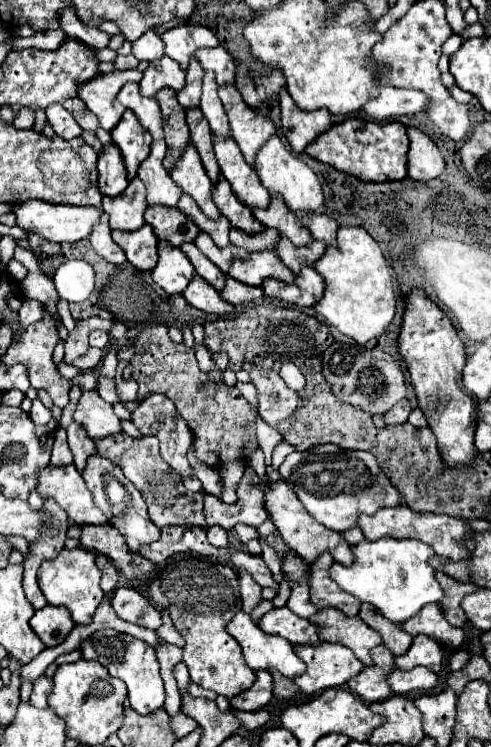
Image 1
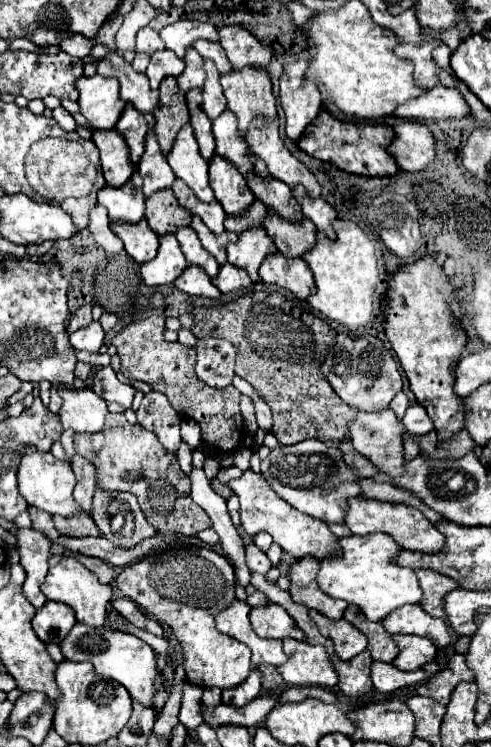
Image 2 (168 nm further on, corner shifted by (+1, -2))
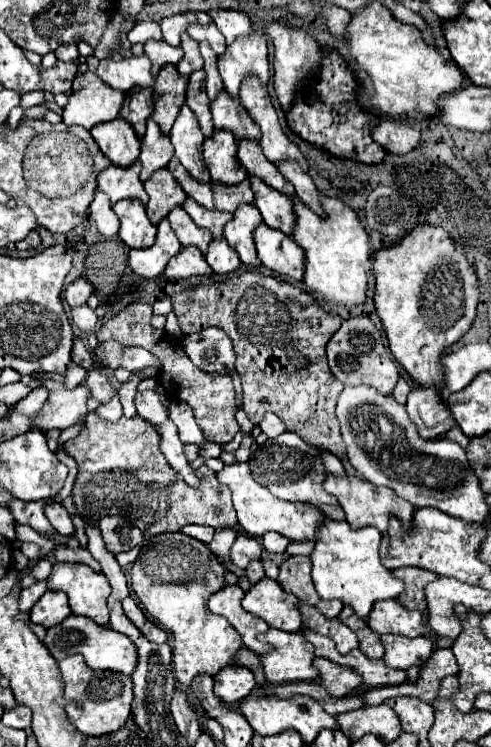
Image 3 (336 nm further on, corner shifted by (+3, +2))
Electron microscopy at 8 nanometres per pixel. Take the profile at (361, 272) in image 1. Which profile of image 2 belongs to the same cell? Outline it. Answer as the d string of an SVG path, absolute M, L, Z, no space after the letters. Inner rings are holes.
M334 220L336 240L330 242L326 234L318 232L316 246L304 254L314 280L316 280L316 294L308 298L308 304L326 316L328 320L340 322L348 328L350 334L358 334L372 320L374 312L374 290L378 284L378 258L374 242L366 236L366 232L350 220Z

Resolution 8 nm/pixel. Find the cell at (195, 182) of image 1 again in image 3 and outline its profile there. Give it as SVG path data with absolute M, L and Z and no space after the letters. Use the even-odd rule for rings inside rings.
M186 104L182 106L174 128L170 132L176 158L182 162L182 166L198 180L198 182L210 182L210 174L206 172L206 164L202 160L202 130L198 128L198 118Z

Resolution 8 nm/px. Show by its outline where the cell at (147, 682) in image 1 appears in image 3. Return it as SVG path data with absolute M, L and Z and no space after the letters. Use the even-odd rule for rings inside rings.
M70 614L66 620L62 620L62 624L56 624L54 628L46 630L44 646L50 650L50 654L56 660L62 660L72 654L82 654L86 658L86 664L94 670L116 670L116 672L132 674L132 670L136 668L136 646L132 644L132 640L128 636L114 632L110 628L98 626L90 618L82 618L82 616L74 616L74 614Z

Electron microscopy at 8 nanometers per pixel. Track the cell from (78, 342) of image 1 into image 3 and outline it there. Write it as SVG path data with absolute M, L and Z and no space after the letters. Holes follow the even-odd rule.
M76 278L68 288L66 288L66 300L70 306L80 306L86 304L88 296L92 294L92 284L88 284L84 278Z

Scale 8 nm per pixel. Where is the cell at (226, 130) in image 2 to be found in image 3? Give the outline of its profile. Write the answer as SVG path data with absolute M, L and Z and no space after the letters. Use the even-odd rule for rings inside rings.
M222 90L212 102L212 118L216 130L230 130L236 140L258 140L258 126L254 124L254 120L250 120L250 116L246 116L246 108L242 108L240 98L234 100L234 96L230 96L226 90Z

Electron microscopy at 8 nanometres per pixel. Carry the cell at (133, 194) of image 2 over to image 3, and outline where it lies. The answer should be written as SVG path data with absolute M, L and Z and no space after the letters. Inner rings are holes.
M134 162L132 166L116 166L110 164L98 174L98 188L110 196L110 202L116 204L124 198L138 198L142 204L148 202L146 190L140 180L140 164Z

